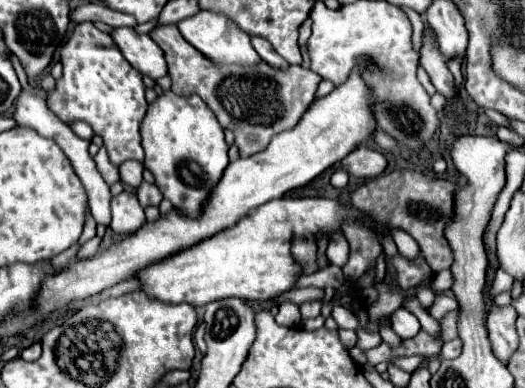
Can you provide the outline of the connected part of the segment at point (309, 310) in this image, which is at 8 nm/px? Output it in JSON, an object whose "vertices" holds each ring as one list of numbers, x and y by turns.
{"vertices":[[308,301,308,303,302,303,302,305,300,305,302,319,318,317,318,315,320,315,320,307,322,307,322,303,320,303,320,301]]}

